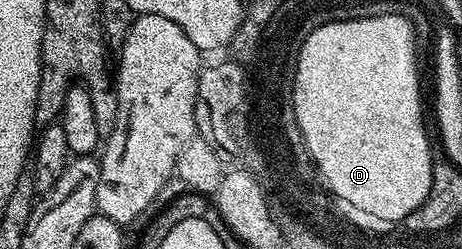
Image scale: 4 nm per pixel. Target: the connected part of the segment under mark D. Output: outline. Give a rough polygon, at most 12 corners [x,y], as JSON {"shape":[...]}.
{"shape":[[414,29],[309,33],[290,93],[345,201],[401,224],[431,188]]}

